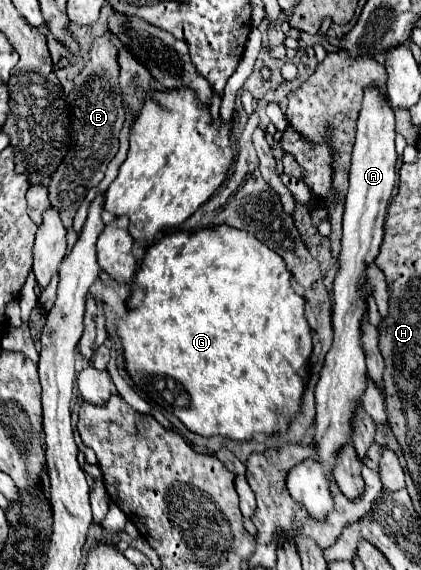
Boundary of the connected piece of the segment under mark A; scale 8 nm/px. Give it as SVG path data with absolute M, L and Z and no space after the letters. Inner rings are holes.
M365 86L361 112L357 118L357 140L351 154L349 168L349 190L345 200L343 214L343 250L339 256L339 274L335 278L333 294L333 346L325 356L325 366L321 370L321 378L315 386L317 400L317 416L315 416L315 448L319 454L319 462L305 460L289 472L287 490L291 496L303 504L309 514L317 520L323 520L331 510L331 494L327 484L327 474L333 472L333 464L337 460L339 448L351 440L351 420L357 402L361 400L367 368L365 368L365 352L361 348L361 318L363 318L363 300L361 286L365 286L365 268L367 262L373 262L379 254L379 246L383 242L383 226L387 216L387 206L393 196L395 180L397 180L397 152L395 152L395 116L393 108L387 102L385 94L379 86Z

